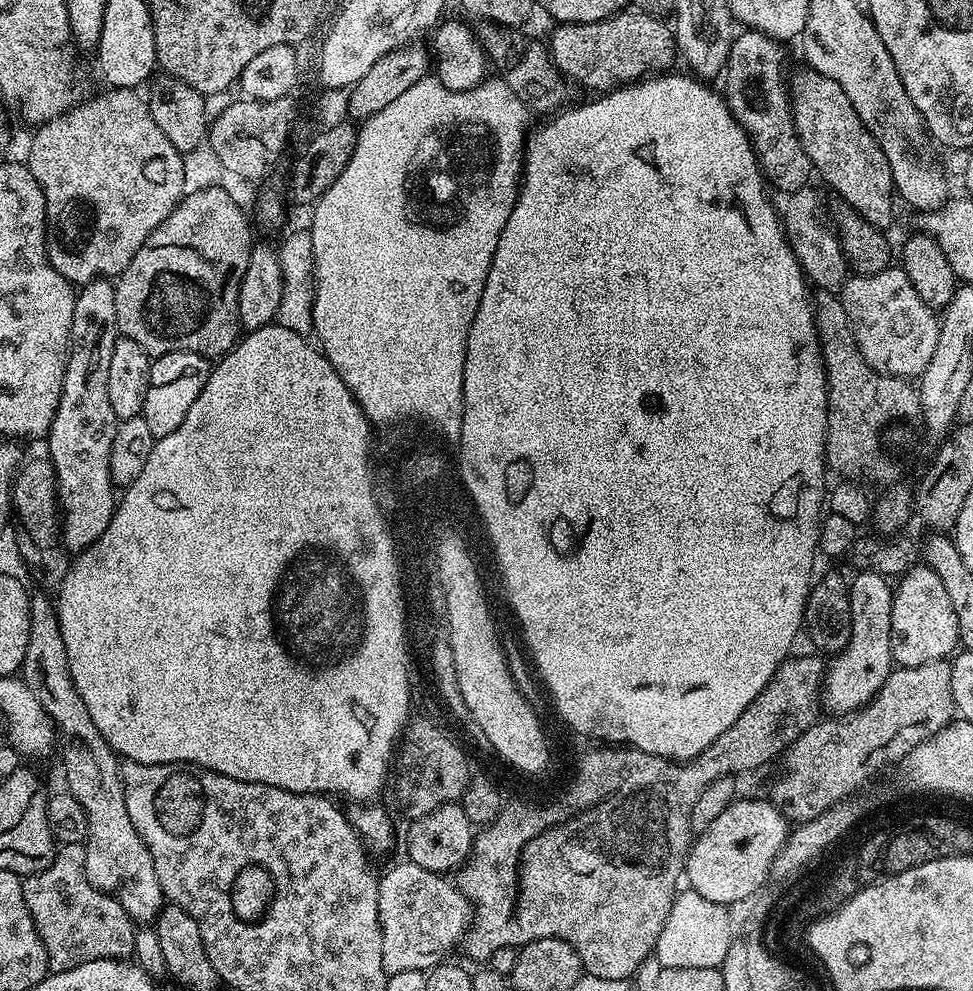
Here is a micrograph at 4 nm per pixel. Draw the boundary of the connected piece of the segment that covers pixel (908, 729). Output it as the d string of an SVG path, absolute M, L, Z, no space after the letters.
M948 660L926 662L926 666L893 667L886 682L882 682L882 690L865 708L828 718L832 720L817 719L783 753L784 773L773 782L770 793L776 809L796 817L814 816L888 760L910 754L914 746L938 734L957 715L950 690L951 673Z

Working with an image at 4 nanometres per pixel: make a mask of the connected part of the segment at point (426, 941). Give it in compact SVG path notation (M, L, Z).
M411 862L396 864L388 873L380 876L378 890L378 910L380 911L380 929L384 932L382 942L382 966L391 974L402 970L418 970L427 973L445 959L452 947L463 941L464 933L472 922L473 905L461 894L451 879L439 872L431 872Z

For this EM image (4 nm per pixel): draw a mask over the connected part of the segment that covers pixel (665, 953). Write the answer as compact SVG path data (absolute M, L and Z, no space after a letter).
M688 888L677 893L670 914L667 915L666 923L658 936L658 942L655 944L654 958L658 960L659 967L663 969L717 969L721 967L732 938L727 912L725 905L709 902L692 889Z

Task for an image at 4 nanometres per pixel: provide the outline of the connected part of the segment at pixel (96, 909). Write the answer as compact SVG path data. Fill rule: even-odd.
M83 844L57 847L54 862L46 870L23 877L22 894L34 918L38 938L46 946L51 971L70 970L87 960L123 960L133 955L137 925L109 892L98 890L88 881Z

